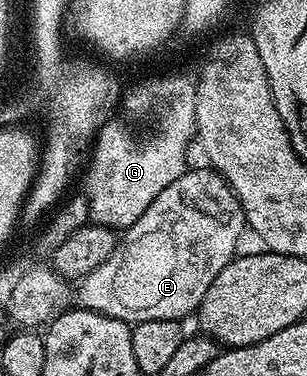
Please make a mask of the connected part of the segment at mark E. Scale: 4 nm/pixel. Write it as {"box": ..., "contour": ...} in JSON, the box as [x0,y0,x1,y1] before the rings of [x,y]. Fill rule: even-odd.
{"box":[74,168,246,324],"contour":[[[211,168],[203,169],[185,169],[184,174],[178,176],[178,180],[174,180],[174,184],[162,188],[162,192],[158,192],[158,196],[154,196],[154,204],[150,204],[150,208],[146,208],[146,212],[142,212],[142,216],[138,216],[138,220],[134,220],[134,224],[126,227],[122,237],[116,243],[114,252],[110,252],[110,256],[106,260],[102,260],[102,264],[98,264],[98,268],[94,268],[94,272],[90,272],[85,278],[79,279],[74,290],[74,302],[79,309],[97,310],[100,314],[105,314],[114,320],[122,320],[129,324],[145,322],[146,320],[170,320],[175,322],[184,320],[187,314],[195,315],[199,311],[202,296],[206,296],[206,288],[210,288],[210,284],[214,284],[214,276],[218,276],[218,272],[222,272],[222,268],[226,268],[226,264],[232,262],[234,255],[237,253],[236,245],[240,242],[240,233],[245,233],[246,230],[240,202],[236,198],[236,193],[228,187],[228,181]]]}

